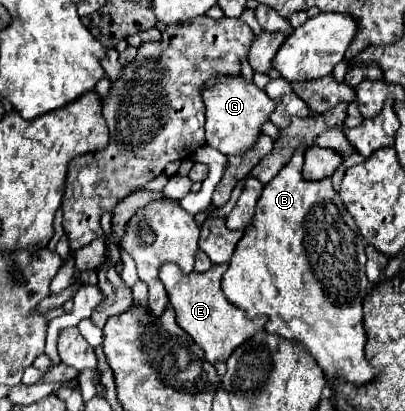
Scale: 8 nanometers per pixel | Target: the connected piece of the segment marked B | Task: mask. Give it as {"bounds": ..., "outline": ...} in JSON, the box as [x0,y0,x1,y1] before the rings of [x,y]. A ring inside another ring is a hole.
{"bounds":[222,150,376,384],"outline":[[[296,150],[292,162],[280,170],[278,178],[264,186],[256,202],[252,224],[244,230],[244,236],[232,254],[230,266],[222,276],[222,290],[226,298],[248,316],[268,316],[268,332],[302,342],[312,352],[330,384],[336,380],[366,384],[376,376],[376,368],[370,366],[364,356],[366,332],[362,326],[362,300],[370,288],[364,272],[366,242],[360,238],[354,218],[342,204],[338,192],[332,188],[332,180],[302,178],[304,152],[306,150]]]}

